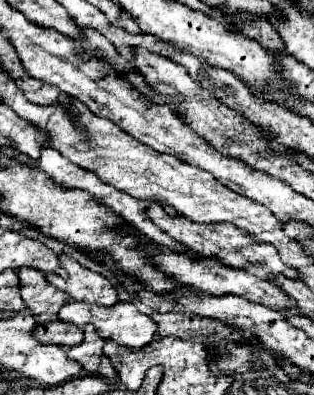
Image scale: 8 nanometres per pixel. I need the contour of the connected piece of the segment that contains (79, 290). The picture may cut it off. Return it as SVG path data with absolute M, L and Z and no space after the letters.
M62 253L62 255L58 255L58 259L60 259L60 265L68 271L68 279L62 279L54 273L48 273L46 281L50 285L54 285L56 289L68 293L72 301L102 303L102 305L110 305L110 303L118 301L112 283L104 275L82 267L70 255Z

